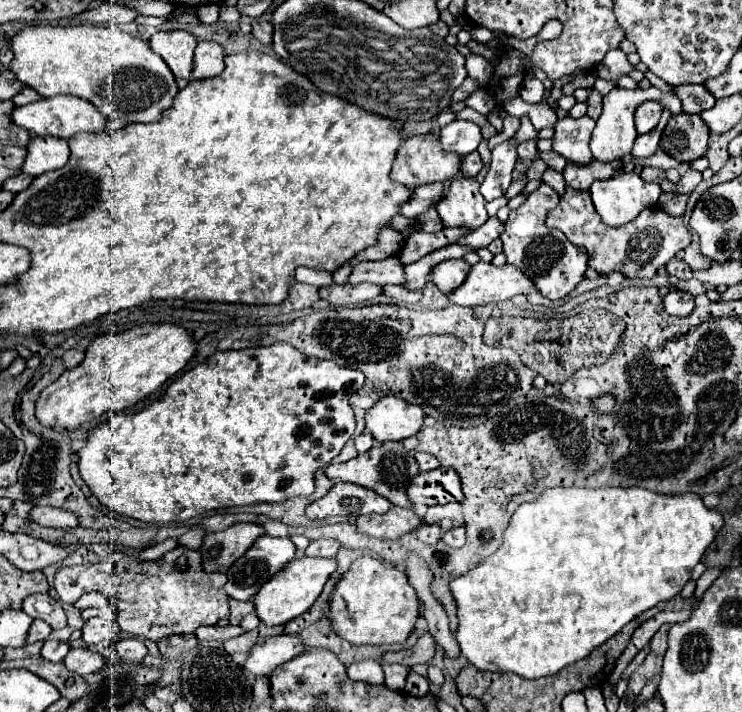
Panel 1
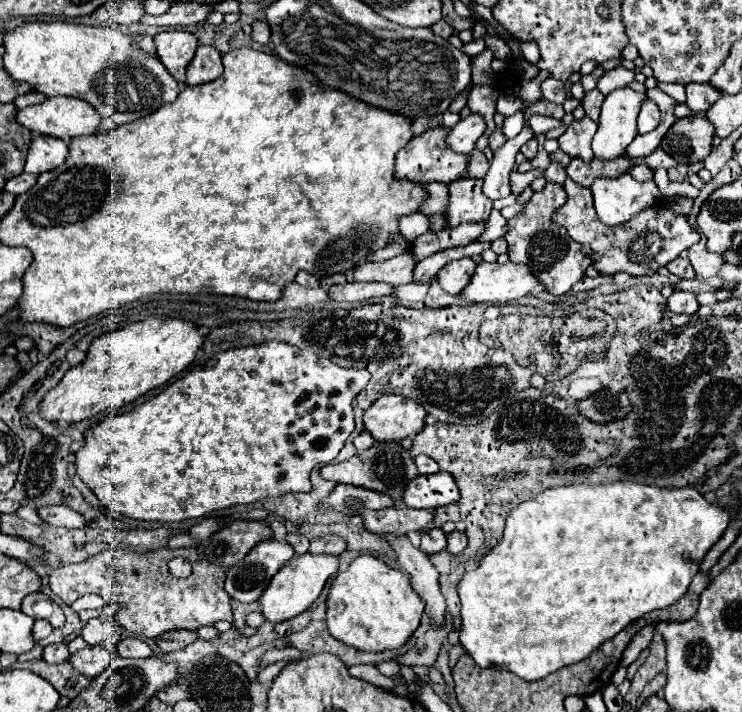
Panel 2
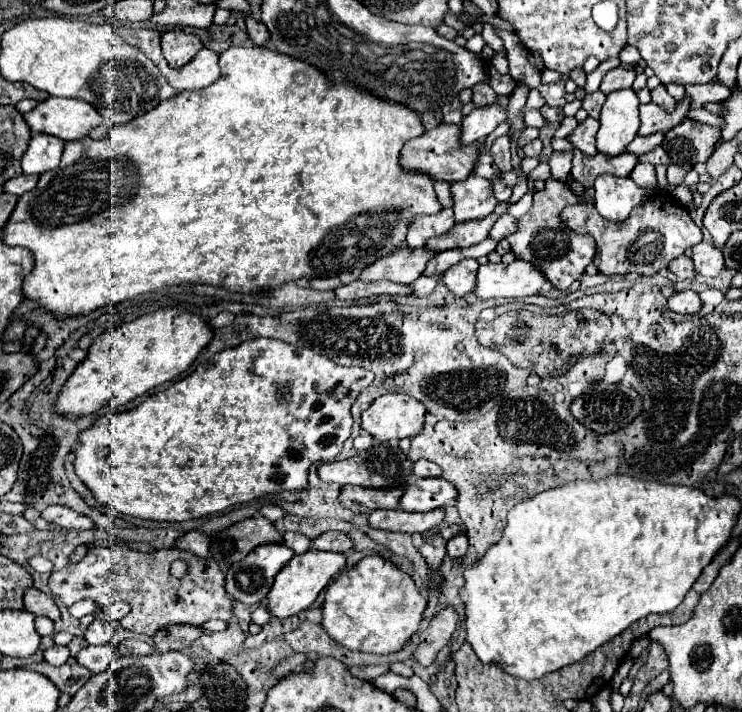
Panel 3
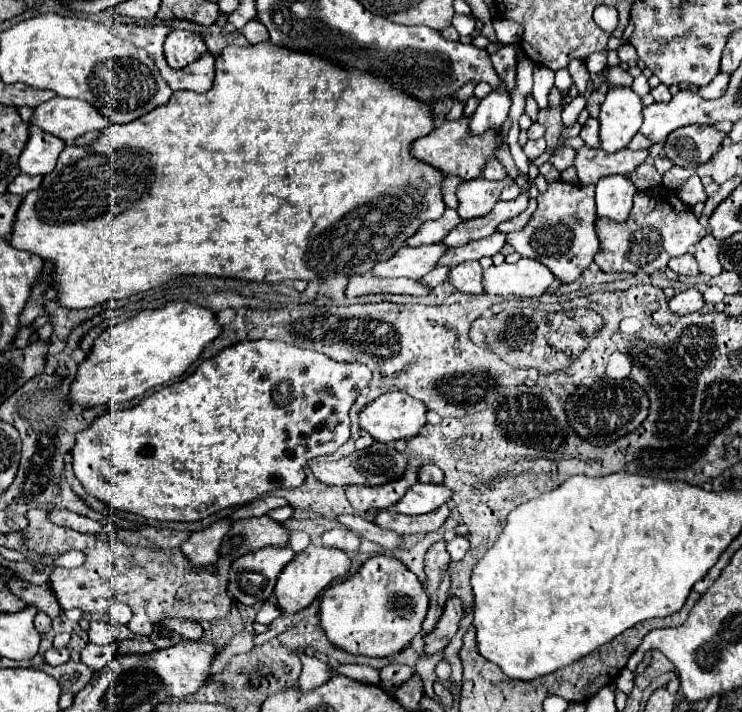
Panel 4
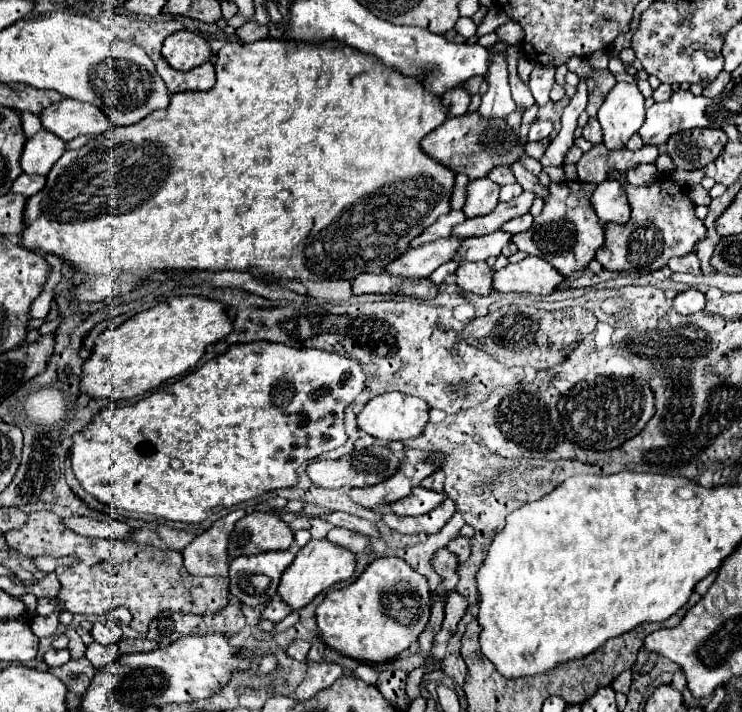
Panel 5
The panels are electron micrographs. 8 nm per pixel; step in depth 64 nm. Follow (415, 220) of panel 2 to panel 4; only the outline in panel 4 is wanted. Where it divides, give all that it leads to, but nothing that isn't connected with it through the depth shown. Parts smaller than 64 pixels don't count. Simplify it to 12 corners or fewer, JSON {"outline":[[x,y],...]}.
{"outline":[[452,208],[406,240],[410,247],[442,240],[460,218]]}

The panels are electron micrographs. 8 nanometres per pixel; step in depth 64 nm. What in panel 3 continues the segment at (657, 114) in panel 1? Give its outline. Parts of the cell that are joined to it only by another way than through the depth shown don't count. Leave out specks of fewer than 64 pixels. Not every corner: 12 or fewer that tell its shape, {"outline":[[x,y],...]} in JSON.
{"outline":[[654,102],[640,104],[640,136],[670,130],[690,108],[678,102],[674,112],[662,112]]}

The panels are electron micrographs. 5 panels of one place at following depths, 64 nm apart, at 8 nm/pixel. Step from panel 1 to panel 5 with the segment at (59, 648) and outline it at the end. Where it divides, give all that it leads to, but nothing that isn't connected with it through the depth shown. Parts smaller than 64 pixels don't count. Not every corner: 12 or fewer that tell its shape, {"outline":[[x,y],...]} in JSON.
{"outline":[[50,648],[44,654],[48,666],[62,666],[70,660],[68,650]]}

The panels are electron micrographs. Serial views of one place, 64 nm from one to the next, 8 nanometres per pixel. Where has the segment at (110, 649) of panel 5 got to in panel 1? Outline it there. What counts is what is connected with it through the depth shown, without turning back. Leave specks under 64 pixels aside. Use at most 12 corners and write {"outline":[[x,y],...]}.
{"outline":[[72,648],[64,666],[88,676],[104,666],[104,658],[88,648]]}

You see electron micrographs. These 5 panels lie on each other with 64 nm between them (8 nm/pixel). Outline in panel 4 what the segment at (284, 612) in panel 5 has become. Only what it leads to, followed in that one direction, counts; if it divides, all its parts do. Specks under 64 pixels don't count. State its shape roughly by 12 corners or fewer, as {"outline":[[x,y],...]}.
{"outline":[[266,600],[256,614],[256,622],[270,624],[282,612],[272,600]]}

